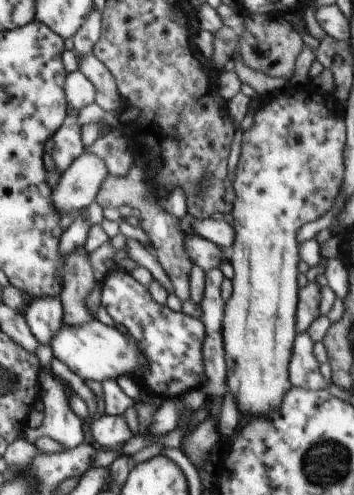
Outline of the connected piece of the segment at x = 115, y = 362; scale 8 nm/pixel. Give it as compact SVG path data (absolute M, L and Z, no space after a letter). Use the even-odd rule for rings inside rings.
M97 319L78 327L63 324L60 333L52 340L50 346L54 357L64 362L65 367L70 368L84 381L102 382L108 379L117 381L120 376L127 376L138 385L136 380L149 366L147 357L131 335L124 336L116 327L104 325Z

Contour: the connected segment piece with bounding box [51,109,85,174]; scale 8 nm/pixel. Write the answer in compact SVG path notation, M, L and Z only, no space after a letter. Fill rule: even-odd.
M71 109L64 126L54 136L54 150L51 155L62 174L85 152L78 115L78 111Z

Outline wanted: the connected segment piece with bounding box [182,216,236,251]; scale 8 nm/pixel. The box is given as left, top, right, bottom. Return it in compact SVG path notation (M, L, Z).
M184 216L182 220L184 230L190 227L194 234L214 242L222 250L229 251L235 244L236 232L233 226L230 226L221 217L213 216L208 219L194 220L190 216Z

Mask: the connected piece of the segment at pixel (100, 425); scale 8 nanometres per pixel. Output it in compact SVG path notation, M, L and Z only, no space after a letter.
M96 416L91 430L94 441L105 450L119 448L134 436L123 416Z

